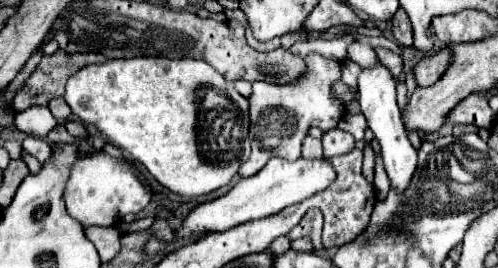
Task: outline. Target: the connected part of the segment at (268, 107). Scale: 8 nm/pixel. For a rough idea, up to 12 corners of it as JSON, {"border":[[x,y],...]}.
{"border":[[305,56],[291,84],[253,82],[251,156],[243,178],[271,156],[297,160],[311,126],[335,128],[341,62]]}

